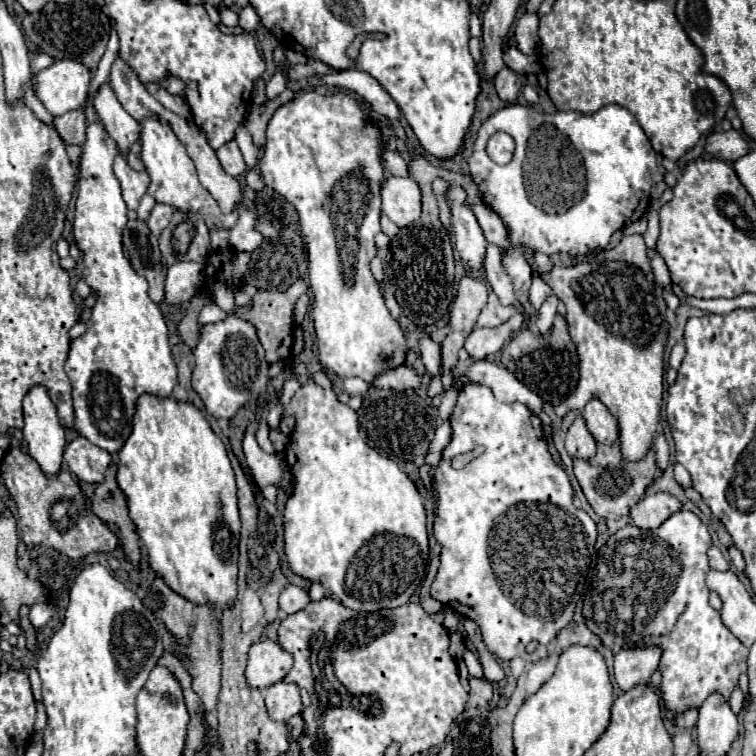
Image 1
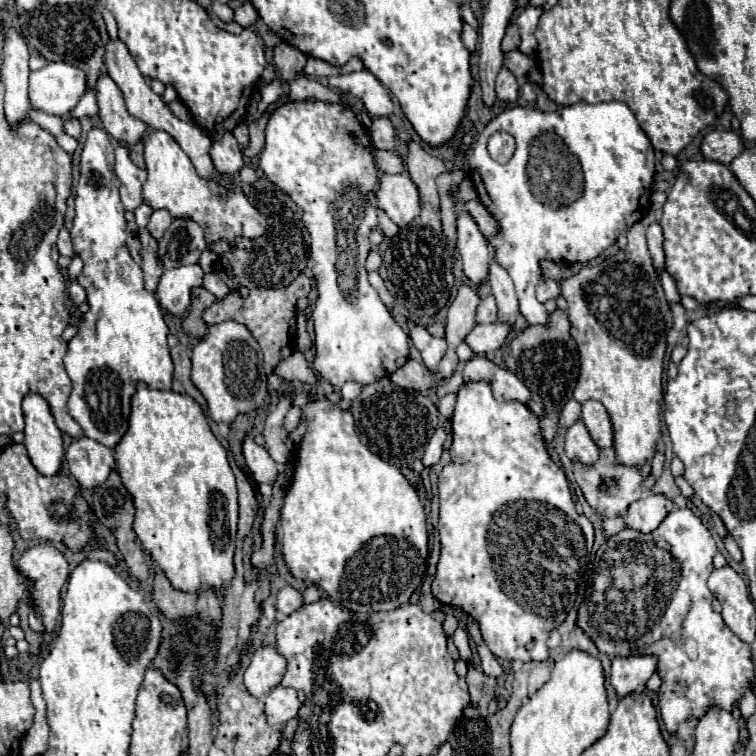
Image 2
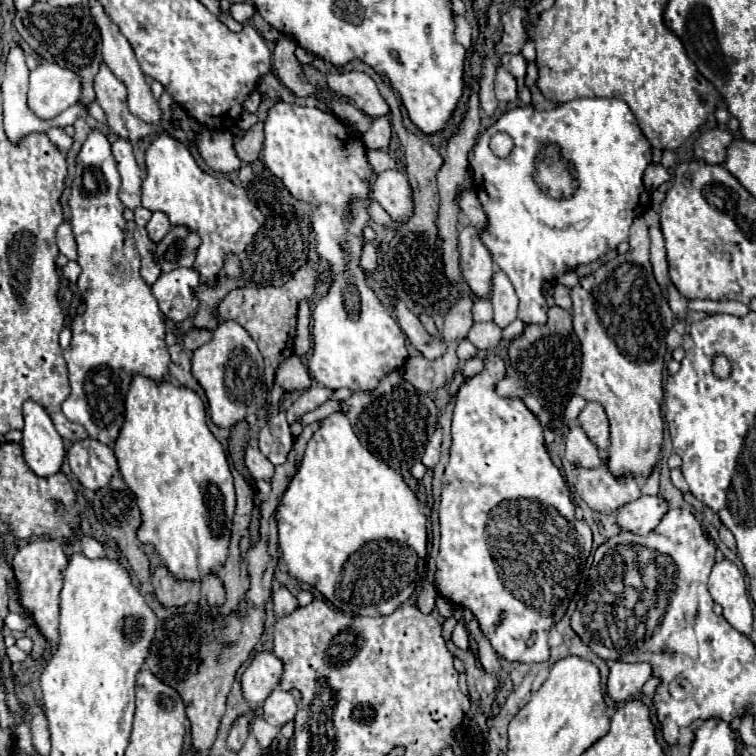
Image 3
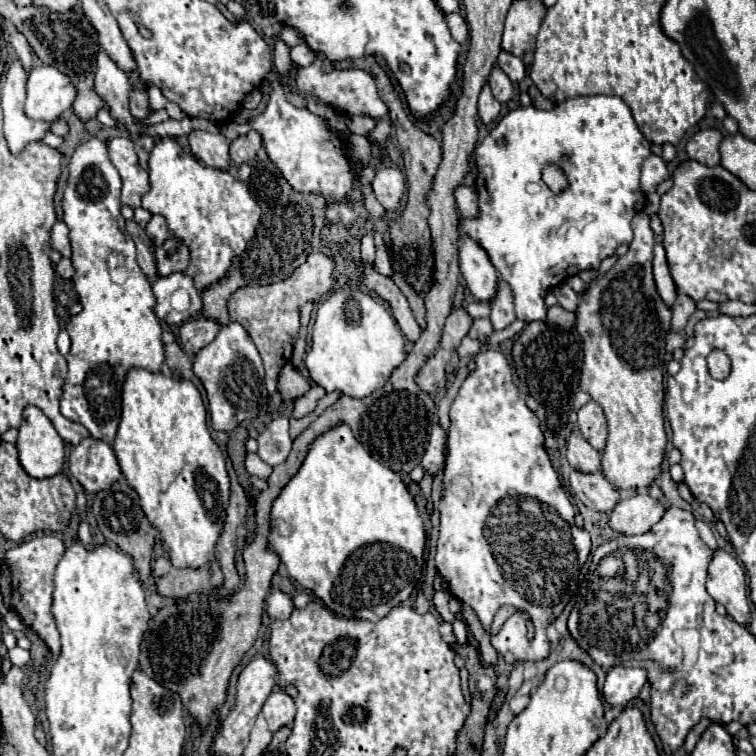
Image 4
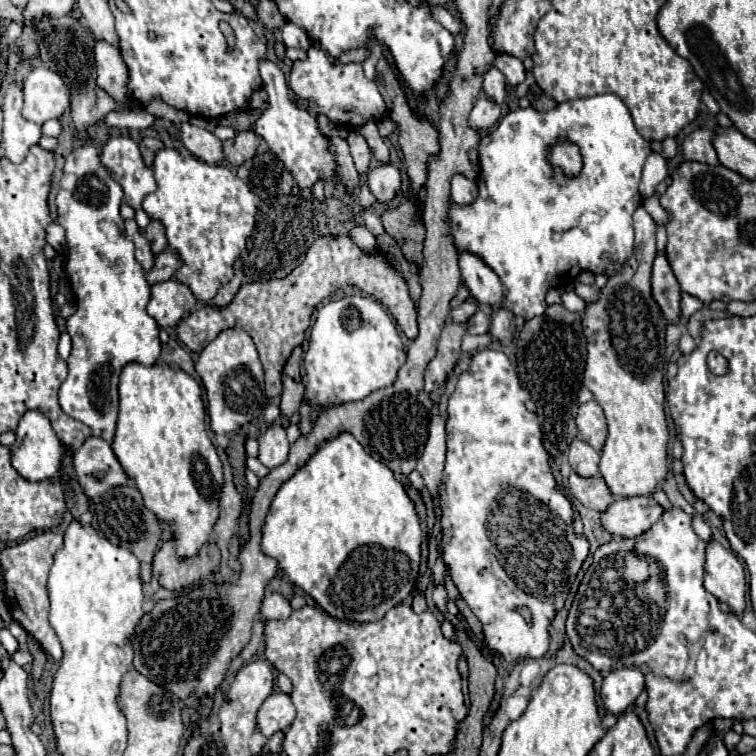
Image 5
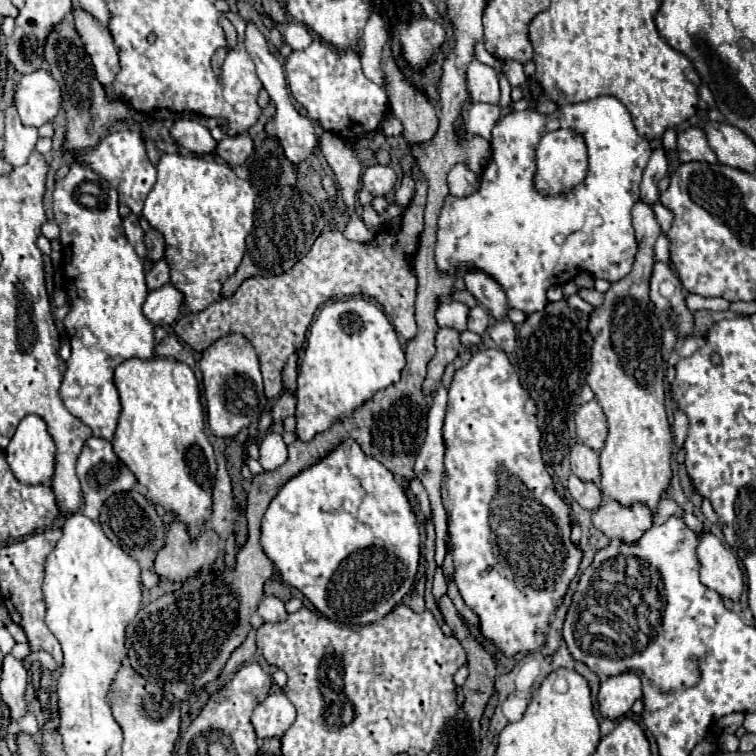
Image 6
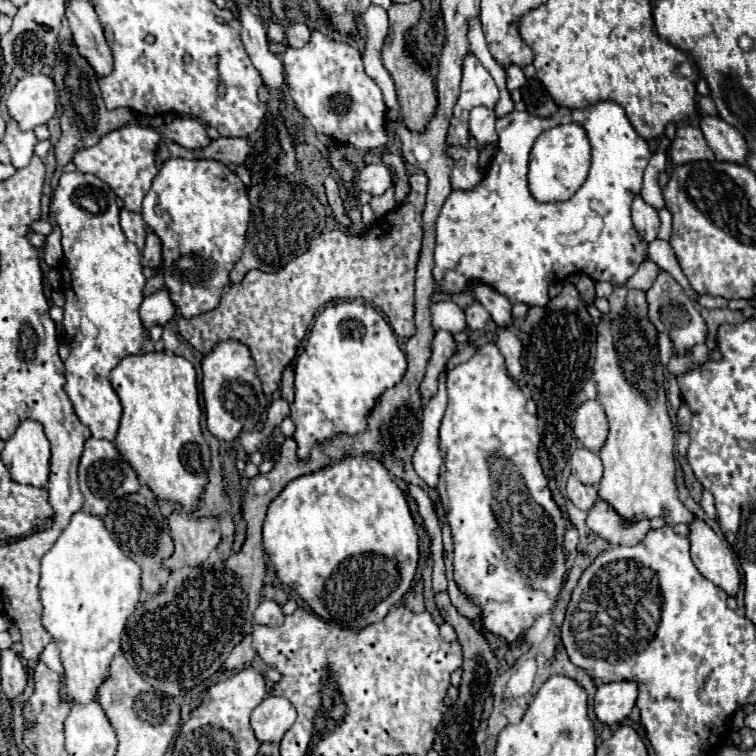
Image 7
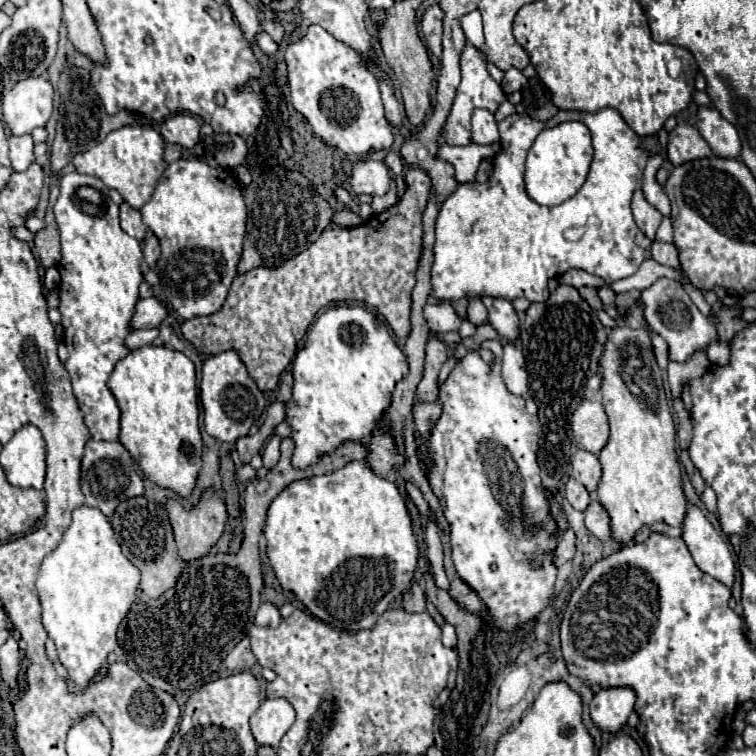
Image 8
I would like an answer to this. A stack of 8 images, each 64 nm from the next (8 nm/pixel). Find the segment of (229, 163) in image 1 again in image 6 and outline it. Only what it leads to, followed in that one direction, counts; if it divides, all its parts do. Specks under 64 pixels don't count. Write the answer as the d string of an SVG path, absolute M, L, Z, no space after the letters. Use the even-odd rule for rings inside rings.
M178 118L170 128L170 136L178 146L196 156L208 156L212 154L212 148L216 148L216 140L210 136L208 128L188 118Z

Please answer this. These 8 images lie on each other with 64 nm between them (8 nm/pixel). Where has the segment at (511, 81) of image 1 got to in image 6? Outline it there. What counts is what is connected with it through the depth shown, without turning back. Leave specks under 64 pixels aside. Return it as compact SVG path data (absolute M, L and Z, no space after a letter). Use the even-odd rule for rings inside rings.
M472 60L472 64L466 70L466 88L468 88L468 100L470 104L486 102L486 104L498 104L500 88L498 88L498 76L490 66L480 64L478 60Z

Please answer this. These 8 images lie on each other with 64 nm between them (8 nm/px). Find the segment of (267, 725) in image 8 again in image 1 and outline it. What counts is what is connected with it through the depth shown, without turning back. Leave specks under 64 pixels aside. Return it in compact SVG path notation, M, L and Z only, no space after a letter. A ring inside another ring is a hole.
M276 682L274 686L266 688L262 692L266 698L266 708L268 716L276 722L286 722L294 714L302 712L302 702L300 702L300 688L296 684L286 684L286 682Z

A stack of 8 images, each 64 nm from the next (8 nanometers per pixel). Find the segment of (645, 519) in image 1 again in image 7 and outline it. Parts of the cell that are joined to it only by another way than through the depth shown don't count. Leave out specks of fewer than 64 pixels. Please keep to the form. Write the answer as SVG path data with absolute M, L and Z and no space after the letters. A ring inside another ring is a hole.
M596 500L596 504L588 510L586 524L594 534L604 538L606 542L624 546L640 544L650 530L648 520L626 522L616 512L612 512L612 508L604 500Z

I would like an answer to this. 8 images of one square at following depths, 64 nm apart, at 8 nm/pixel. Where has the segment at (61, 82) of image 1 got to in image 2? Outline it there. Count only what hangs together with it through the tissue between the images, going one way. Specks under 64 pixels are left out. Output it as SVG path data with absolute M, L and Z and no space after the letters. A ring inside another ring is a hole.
M48 62L44 68L30 72L30 102L36 110L42 110L52 116L64 116L72 110L80 96L86 92L86 74L80 68L64 62Z

